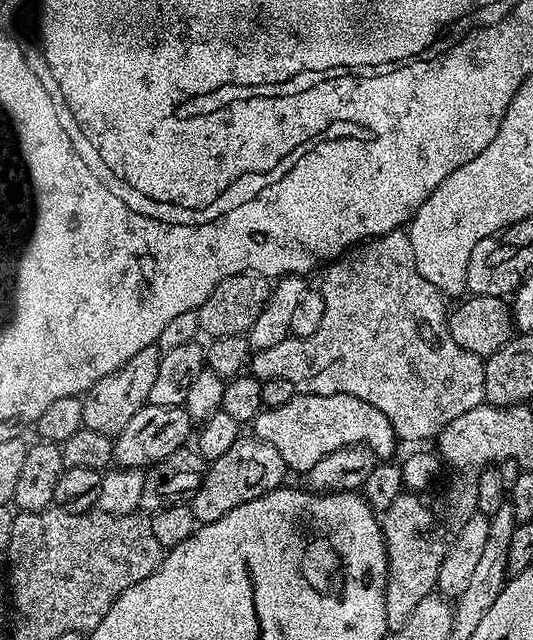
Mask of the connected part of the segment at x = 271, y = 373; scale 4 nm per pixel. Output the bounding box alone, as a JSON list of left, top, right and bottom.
[249,231,484,441]

